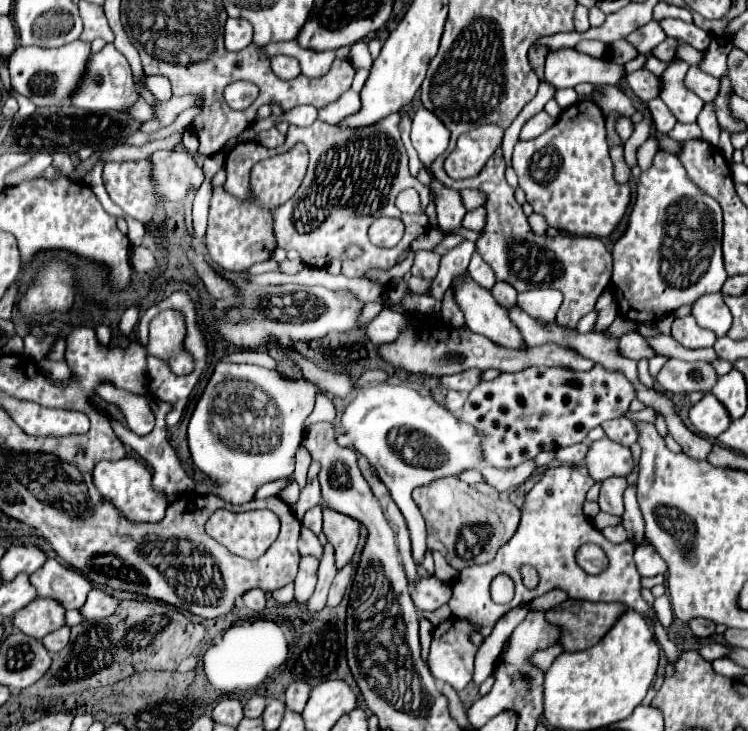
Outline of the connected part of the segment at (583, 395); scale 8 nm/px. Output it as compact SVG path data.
M534 365L480 383L470 391L460 421L486 433L484 461L488 465L510 469L522 461L534 459L540 451L584 441L592 427L624 415L632 399L636 399L636 389L620 371L594 365L586 373L576 373L564 367Z

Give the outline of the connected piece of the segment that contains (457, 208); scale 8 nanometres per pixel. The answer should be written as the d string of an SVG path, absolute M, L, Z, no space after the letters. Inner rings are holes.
M434 175L430 179L430 189L434 189L436 197L434 197L434 203L436 203L436 213L438 213L438 223L444 231L450 231L450 229L458 229L462 225L462 219L466 215L466 209L462 205L462 199L460 199L460 193L456 189L450 189L446 187L442 181L438 181Z

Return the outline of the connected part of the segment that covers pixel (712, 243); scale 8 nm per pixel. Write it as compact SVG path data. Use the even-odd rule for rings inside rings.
M658 151L652 165L640 173L636 189L636 205L630 215L626 233L614 243L614 273L612 287L618 299L620 315L636 323L652 323L682 305L694 303L704 293L716 293L726 281L722 259L722 209L720 203L704 193L686 175L684 165L676 155Z

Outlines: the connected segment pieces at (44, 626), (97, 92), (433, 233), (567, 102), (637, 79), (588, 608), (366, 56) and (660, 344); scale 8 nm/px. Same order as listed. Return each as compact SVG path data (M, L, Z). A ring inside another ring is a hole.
M34 599L12 617L14 629L42 639L64 625L64 607L54 599Z
M108 43L102 51L90 53L86 77L82 77L80 85L76 87L76 93L72 93L72 97L68 97L68 103L74 107L80 107L80 109L88 109L88 111L122 111L122 113L126 113L138 99L140 99L140 95L132 83L132 71L130 71L126 57L120 51L116 51L116 47L112 43Z
M428 229L428 233L424 233L424 237L418 237L412 247L418 247L418 249L434 249L440 241L444 239L444 235L436 229Z
M556 89L554 99L558 101L558 105L562 109L566 109L566 107L570 107L570 105L574 105L578 101L578 95L576 95L574 89Z
M644 67L626 75L626 85L628 85L630 93L636 95L638 99L642 99L644 103L648 103L650 99L660 95L660 79Z
M566 599L558 607L552 607L550 611L546 611L546 619L548 623L560 627L558 645L562 645L564 651L584 651L596 645L608 633L608 629L616 623L622 611L624 611L622 603L592 603L592 601Z
M358 41L350 47L350 63L354 67L364 67L364 69L372 67L372 57L370 57L368 45L364 41Z
M654 335L654 337L644 337L646 343L654 349L656 355L670 355L670 357L678 357L678 359L686 359L686 361L714 361L718 355L712 347L708 349L688 349L682 347L678 341L674 341L668 335Z

